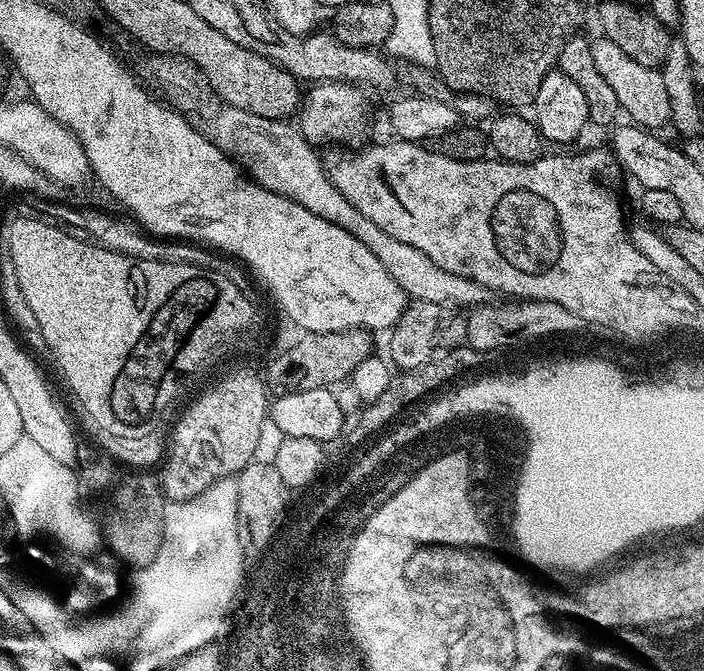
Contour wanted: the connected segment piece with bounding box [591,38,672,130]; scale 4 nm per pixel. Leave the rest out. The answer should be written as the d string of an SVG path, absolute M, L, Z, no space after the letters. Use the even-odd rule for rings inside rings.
M603 38L591 41L594 54L594 66L606 78L606 83L614 90L618 97L620 111L631 123L649 130L660 130L672 119L670 114L670 94L666 94L666 82L662 82L660 68L642 66L629 58L618 46L618 42L610 42Z

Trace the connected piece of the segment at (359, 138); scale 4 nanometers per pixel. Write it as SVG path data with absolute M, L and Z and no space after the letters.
M325 80L311 85L303 93L298 127L314 146L339 146L359 150L369 143L372 132L372 104L363 87L346 84L343 80Z

